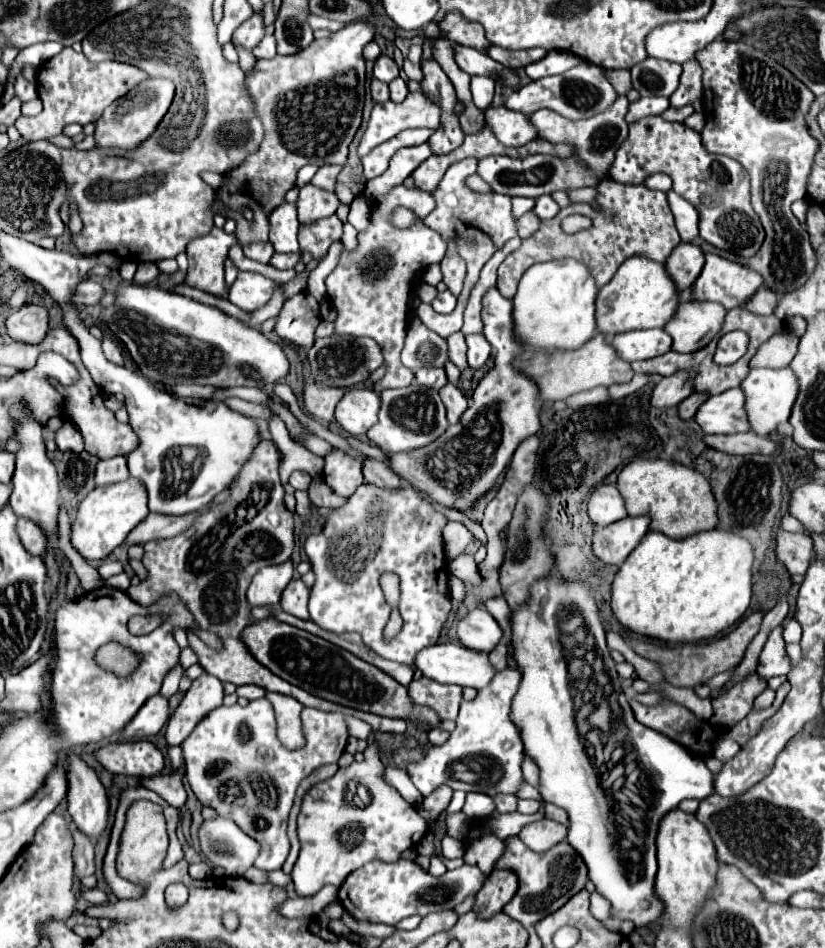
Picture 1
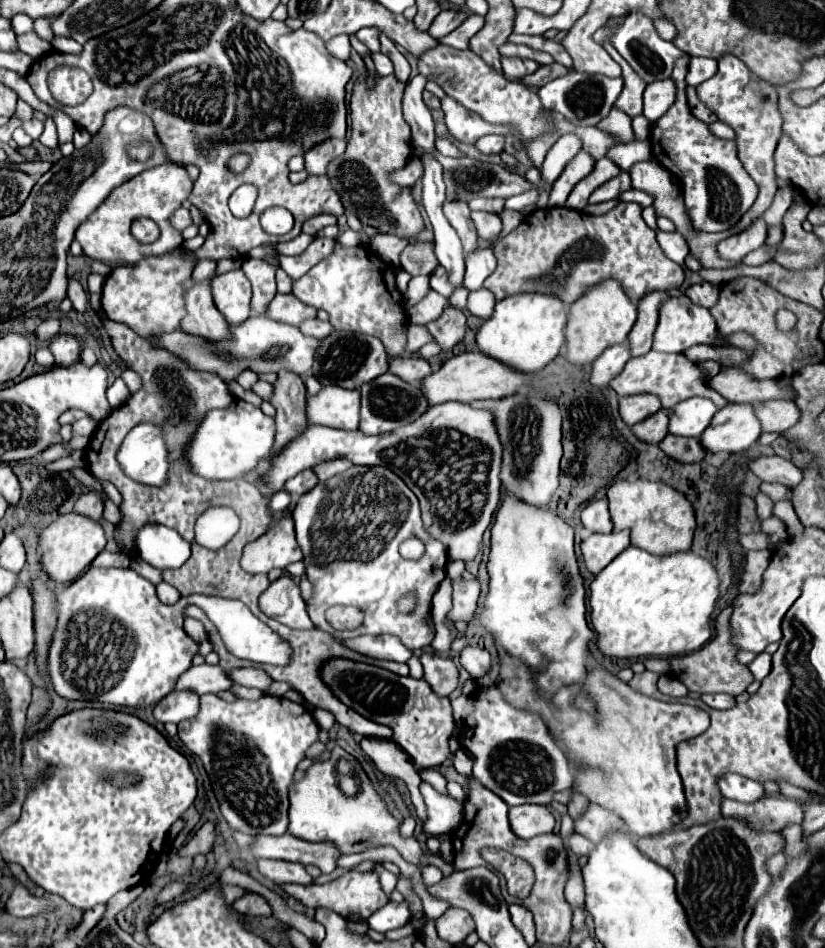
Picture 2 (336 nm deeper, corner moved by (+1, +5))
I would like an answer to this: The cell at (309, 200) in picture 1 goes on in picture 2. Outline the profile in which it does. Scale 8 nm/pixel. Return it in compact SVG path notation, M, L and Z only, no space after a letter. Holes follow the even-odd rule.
M328 139L320 145L314 145L312 149L308 149L308 153L304 153L306 171L310 175L324 175L328 163L340 153L344 153L344 149L346 149L346 139Z

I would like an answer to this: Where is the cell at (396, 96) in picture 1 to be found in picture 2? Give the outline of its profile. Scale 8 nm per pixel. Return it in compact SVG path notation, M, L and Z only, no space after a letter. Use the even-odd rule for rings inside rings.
M372 53L372 61L374 61L374 65L376 65L378 75L392 75L392 73L394 73L392 61L390 61L384 53Z

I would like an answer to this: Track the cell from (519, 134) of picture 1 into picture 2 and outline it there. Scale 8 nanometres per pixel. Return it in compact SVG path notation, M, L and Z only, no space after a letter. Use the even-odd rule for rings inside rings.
M484 135L482 139L476 141L476 147L484 155L502 153L502 149L504 149L504 137L502 135Z

